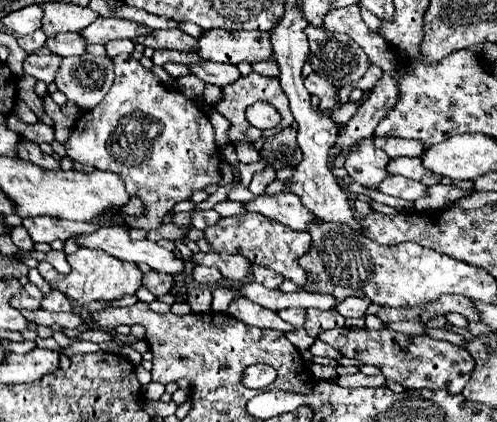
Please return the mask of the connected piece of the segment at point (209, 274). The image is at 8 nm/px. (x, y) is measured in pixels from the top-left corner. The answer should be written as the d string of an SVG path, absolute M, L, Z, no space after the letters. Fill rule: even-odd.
M195 266L192 271L192 276L198 283L221 282L221 272L213 267Z

